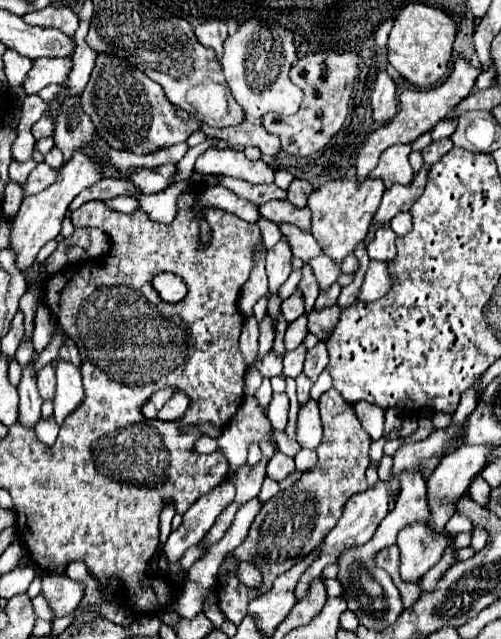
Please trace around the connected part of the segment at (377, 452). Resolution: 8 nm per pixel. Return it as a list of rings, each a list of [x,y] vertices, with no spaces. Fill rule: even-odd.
[[[395,430],[395,432],[391,432],[391,436],[387,436],[387,438],[381,438],[379,442],[373,442],[373,444],[371,444],[369,458],[371,458],[371,462],[373,462],[373,464],[379,464],[379,462],[381,462],[381,458],[383,458],[383,446],[385,446],[385,442],[387,442],[387,440],[391,440],[391,438],[395,438],[397,434],[399,434],[399,430]]]

